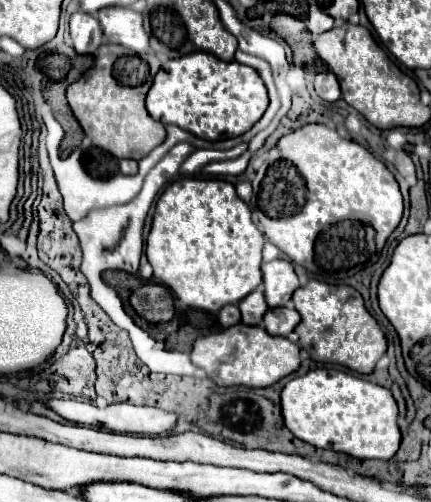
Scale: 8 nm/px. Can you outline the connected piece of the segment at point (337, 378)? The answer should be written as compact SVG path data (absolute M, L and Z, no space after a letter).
M314 369L288 381L282 389L282 415L286 427L298 439L358 459L392 459L402 443L398 405L392 393L376 383L338 369Z

